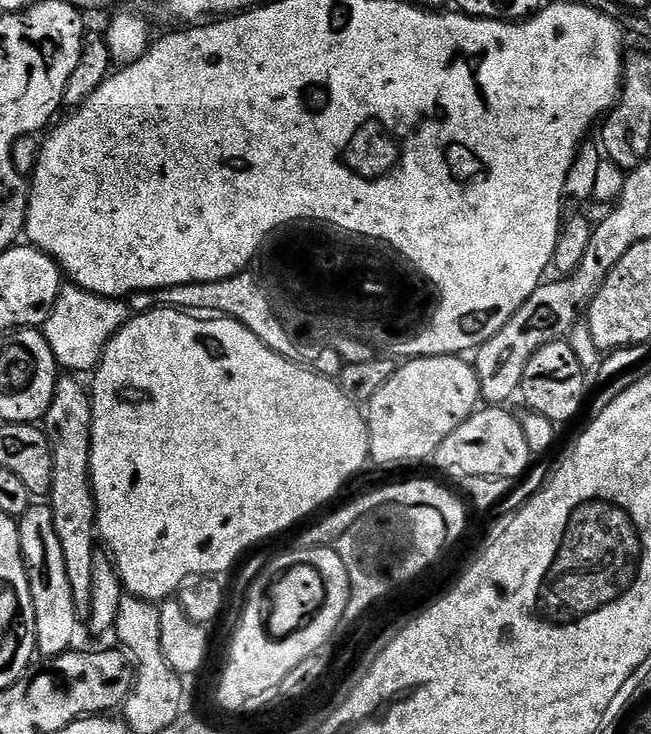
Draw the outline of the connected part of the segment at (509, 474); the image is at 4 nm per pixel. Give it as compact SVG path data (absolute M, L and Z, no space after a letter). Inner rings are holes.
M484 406L467 416L459 426L438 446L434 463L444 472L453 472L456 478L470 476L481 481L512 479L519 481L520 475L531 466L534 455L526 444L521 421L508 413L504 406Z

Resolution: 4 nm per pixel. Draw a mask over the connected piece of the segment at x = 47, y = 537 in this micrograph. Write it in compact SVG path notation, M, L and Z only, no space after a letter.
M44 502L33 503L18 518L20 525L20 549L24 555L24 569L28 571L30 582L30 598L34 602L34 618L36 619L36 647L44 658L60 656L73 647L72 639L76 636L76 603L74 594L70 594L70 578L66 578L66 562L62 559L62 545L58 543L58 530L54 530L54 518L51 507Z

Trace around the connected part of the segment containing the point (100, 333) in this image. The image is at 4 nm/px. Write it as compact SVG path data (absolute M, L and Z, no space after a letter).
M68 282L61 287L58 298L54 302L54 310L50 310L50 318L46 318L46 322L42 325L42 331L54 354L56 363L61 369L72 374L91 373L100 365L106 346L114 338L114 334L118 334L118 330L122 330L122 326L128 319L130 319L130 309L123 299L99 296Z

